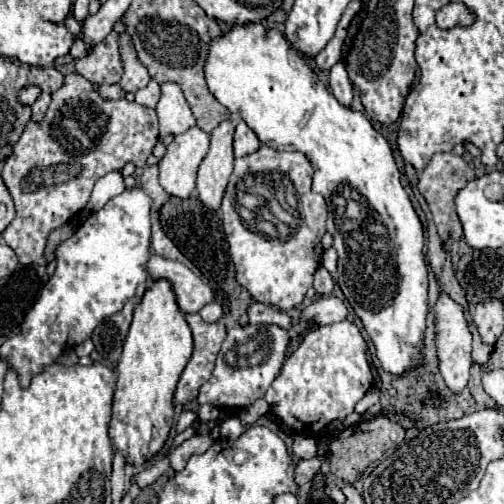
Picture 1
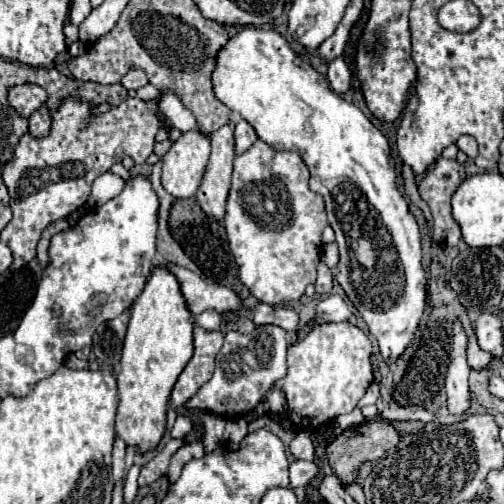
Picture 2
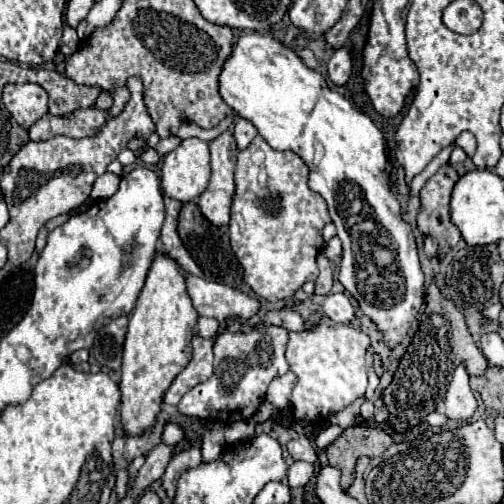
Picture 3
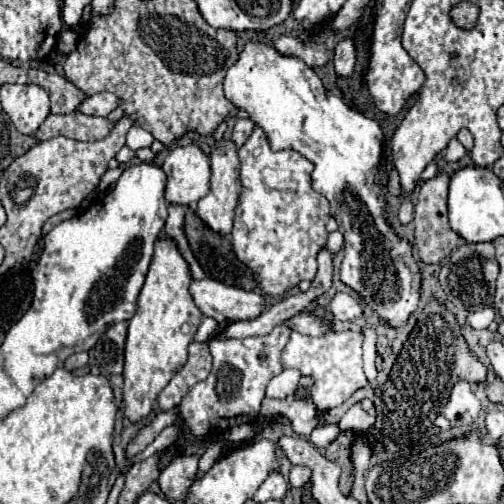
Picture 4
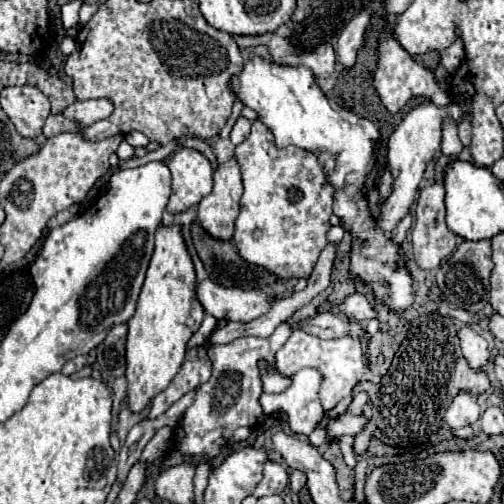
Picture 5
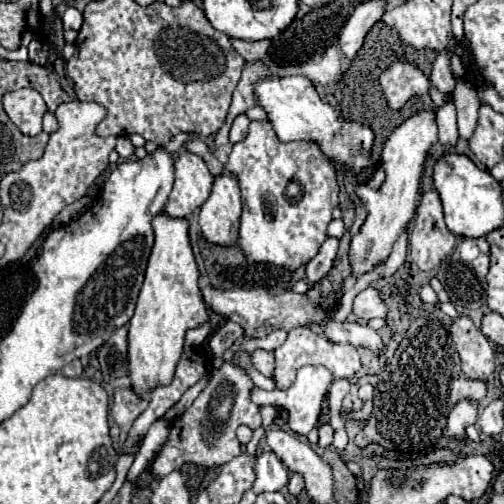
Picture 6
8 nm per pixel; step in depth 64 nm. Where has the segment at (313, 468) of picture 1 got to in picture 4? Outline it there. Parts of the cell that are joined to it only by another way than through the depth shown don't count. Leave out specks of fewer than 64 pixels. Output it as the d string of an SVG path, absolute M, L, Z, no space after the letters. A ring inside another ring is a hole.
M292 466L292 470L290 470L290 486L302 488L310 480L310 474L312 472L308 472L308 468L304 468L304 466Z

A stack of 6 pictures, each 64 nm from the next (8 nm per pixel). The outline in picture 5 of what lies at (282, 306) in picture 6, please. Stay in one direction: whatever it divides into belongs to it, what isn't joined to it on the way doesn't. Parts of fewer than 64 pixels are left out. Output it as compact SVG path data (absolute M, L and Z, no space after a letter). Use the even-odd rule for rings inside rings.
M208 278L198 282L196 296L202 308L216 320L228 318L234 322L250 322L270 310L270 302L264 292L226 288Z

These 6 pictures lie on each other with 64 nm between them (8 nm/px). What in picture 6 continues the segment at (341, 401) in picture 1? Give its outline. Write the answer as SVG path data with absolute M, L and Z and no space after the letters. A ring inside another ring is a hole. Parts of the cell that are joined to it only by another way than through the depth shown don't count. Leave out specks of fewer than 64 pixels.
M298 326L294 330L288 332L286 342L274 352L276 356L276 372L274 372L274 380L278 382L278 386L284 388L284 384L292 384L298 368L306 366L306 364L322 364L324 368L328 368L332 372L332 378L344 378L344 380L354 380L356 374L360 372L360 354L358 348L354 344L344 344L344 342L330 342L326 338L322 338L314 328L310 326Z

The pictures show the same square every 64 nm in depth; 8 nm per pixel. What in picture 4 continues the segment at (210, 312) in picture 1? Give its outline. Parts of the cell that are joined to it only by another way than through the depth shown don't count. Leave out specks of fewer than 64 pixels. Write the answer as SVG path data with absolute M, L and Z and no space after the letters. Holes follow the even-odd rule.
M202 318L202 322L200 322L194 338L198 342L208 342L216 334L216 328L218 328L218 322L214 318Z

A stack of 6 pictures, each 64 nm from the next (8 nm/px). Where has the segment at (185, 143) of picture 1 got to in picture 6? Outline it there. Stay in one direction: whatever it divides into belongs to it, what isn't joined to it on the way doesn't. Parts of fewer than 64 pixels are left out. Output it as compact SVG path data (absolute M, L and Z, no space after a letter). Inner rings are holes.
M182 150L176 156L174 174L176 180L166 204L166 214L170 218L184 218L206 202L214 176L202 158L188 150Z

